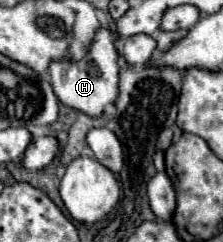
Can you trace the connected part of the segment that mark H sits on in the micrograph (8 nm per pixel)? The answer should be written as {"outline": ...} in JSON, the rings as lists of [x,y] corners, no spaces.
{"outline":[[[99,27],[87,49],[87,55],[81,61],[67,61],[67,59],[51,61],[49,75],[51,75],[53,91],[63,105],[87,113],[91,117],[99,117],[105,105],[115,103],[119,95],[119,65],[117,65],[117,51],[111,39],[111,31]]]}

